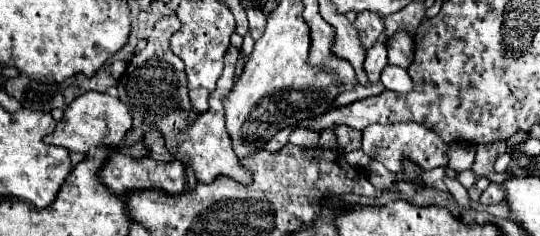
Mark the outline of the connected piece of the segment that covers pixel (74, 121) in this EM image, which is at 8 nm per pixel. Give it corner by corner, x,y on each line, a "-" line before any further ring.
89,91
79,95
63,113
63,119
57,123
57,129
53,135
49,135
49,139
45,139
47,143
53,145
61,145
69,151
83,151
87,153
91,147
119,147
125,141
127,131
133,125
133,117
129,107
119,101
117,97
111,97
107,93
97,93
97,91

